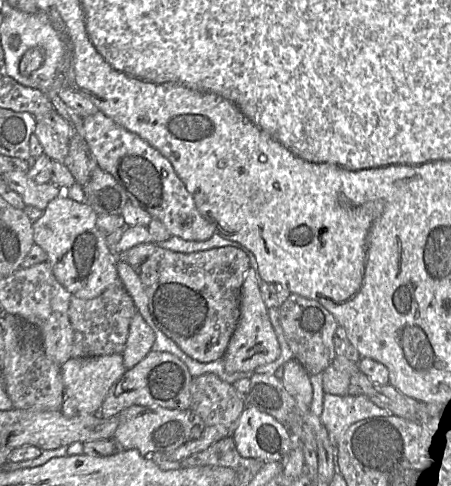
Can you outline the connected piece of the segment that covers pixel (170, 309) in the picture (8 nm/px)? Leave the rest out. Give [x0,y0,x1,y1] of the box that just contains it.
[140,246,250,363]

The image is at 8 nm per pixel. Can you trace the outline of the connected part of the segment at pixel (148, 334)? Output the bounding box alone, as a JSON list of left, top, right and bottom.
[122,312,156,368]

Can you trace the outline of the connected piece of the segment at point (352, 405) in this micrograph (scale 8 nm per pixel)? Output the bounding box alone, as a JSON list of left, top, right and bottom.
[319,393,388,444]

